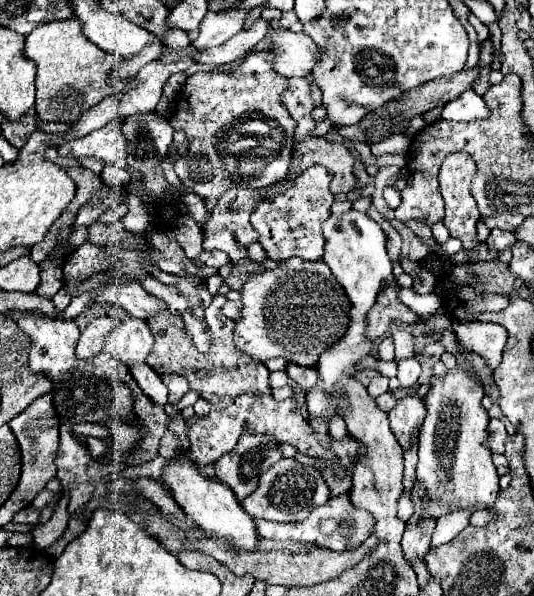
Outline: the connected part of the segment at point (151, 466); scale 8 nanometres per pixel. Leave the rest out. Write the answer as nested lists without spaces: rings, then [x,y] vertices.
[[[158,455],[154,460],[145,462],[145,464],[143,463],[138,466],[131,466],[120,474],[112,474],[112,476],[110,476],[110,479],[113,480],[117,476],[126,479],[149,477],[161,482],[162,469],[170,461],[171,459],[166,459],[161,455]]]

